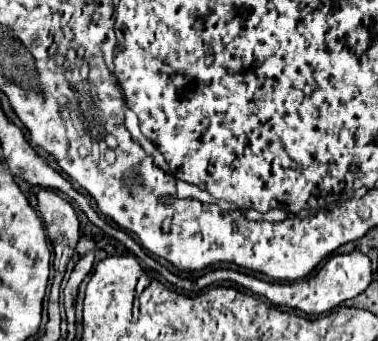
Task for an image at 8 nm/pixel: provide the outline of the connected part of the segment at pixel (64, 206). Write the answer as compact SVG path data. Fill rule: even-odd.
M49 189L37 193L37 211L43 217L49 239L79 239L77 213L69 201Z

